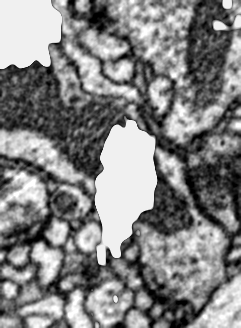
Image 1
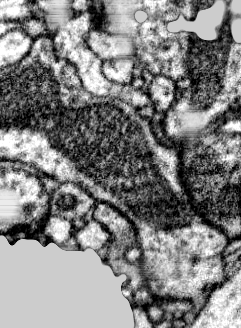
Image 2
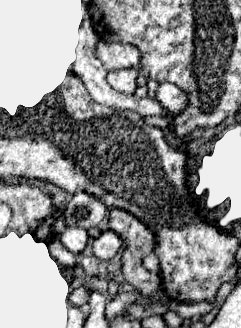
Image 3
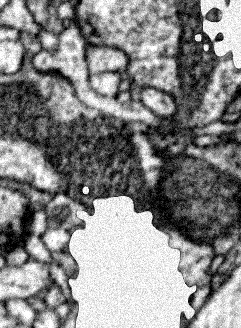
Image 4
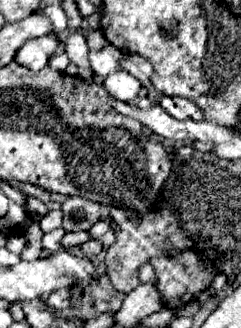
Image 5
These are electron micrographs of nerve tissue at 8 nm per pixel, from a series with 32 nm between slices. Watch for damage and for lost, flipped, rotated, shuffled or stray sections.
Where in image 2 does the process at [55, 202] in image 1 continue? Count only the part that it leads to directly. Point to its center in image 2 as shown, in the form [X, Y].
[70, 202]

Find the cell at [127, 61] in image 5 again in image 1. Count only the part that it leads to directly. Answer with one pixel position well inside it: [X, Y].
[107, 47]

